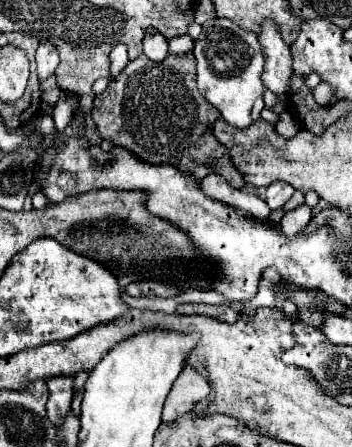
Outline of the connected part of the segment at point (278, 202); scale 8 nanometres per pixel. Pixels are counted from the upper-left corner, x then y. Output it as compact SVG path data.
M274 181L272 185L266 187L266 203L268 207L274 211L274 209L280 209L284 207L284 203L292 197L294 193L294 187L292 185L286 185L284 181Z

